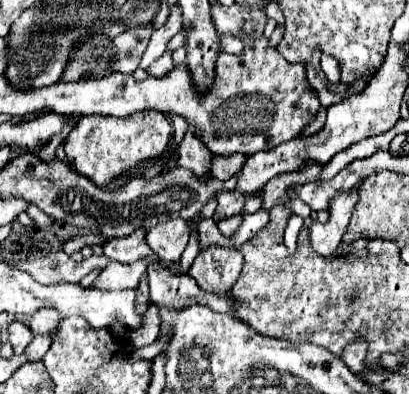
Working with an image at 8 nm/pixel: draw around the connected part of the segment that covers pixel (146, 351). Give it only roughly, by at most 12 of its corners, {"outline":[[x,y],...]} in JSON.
{"outline":[[162,341],[150,347],[136,349],[130,355],[132,361],[152,359],[164,349]]}

